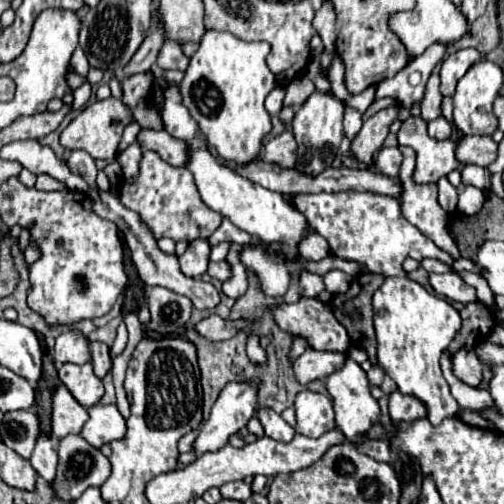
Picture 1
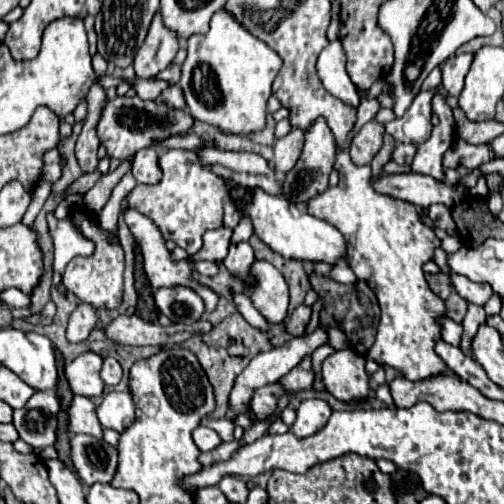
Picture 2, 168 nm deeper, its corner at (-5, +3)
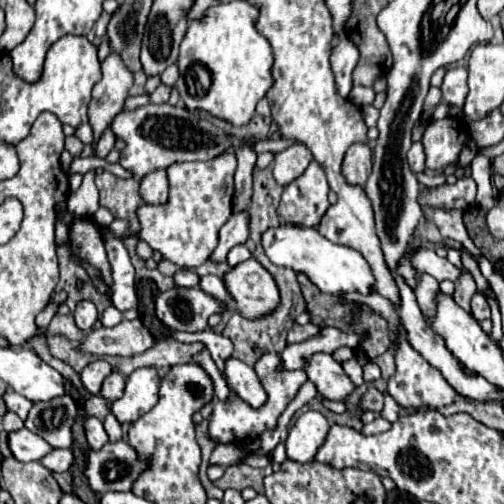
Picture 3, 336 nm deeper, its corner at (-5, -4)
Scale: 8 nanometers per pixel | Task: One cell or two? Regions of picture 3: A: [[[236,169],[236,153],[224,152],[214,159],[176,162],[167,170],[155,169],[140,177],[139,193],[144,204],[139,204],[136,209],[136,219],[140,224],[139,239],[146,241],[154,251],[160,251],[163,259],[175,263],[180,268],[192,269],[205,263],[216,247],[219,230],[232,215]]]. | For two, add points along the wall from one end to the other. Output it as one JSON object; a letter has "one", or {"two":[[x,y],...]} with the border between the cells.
{"A":{"two":[[166,170],[165,174],[168,182],[166,200],[159,204],[144,204]]}}

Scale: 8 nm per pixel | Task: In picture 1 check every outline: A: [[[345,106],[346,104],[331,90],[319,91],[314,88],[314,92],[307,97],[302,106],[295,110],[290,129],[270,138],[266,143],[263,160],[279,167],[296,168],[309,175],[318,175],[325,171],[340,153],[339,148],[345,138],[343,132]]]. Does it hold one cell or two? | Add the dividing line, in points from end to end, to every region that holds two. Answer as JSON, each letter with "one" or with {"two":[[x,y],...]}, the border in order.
{"A":{"two":[[290,128],[296,142],[295,167]]}}

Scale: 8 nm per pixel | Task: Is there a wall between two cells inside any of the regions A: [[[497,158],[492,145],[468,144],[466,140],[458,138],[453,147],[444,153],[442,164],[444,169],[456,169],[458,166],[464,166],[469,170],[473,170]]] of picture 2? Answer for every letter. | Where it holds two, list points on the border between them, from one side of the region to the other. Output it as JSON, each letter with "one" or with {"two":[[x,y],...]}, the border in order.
{"A":"one"}

